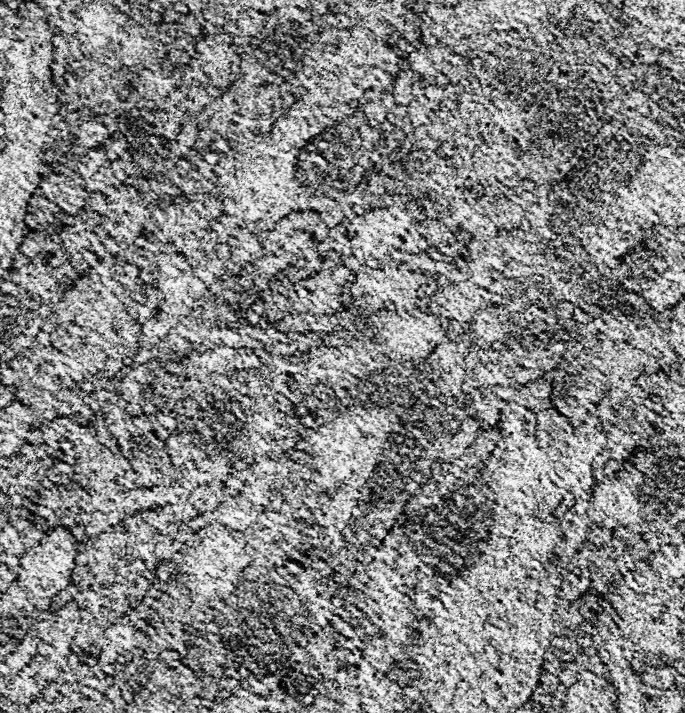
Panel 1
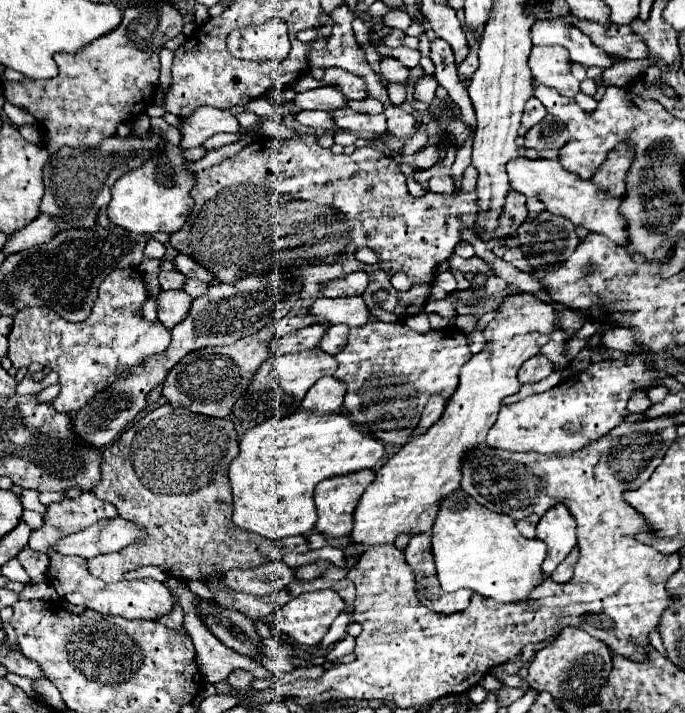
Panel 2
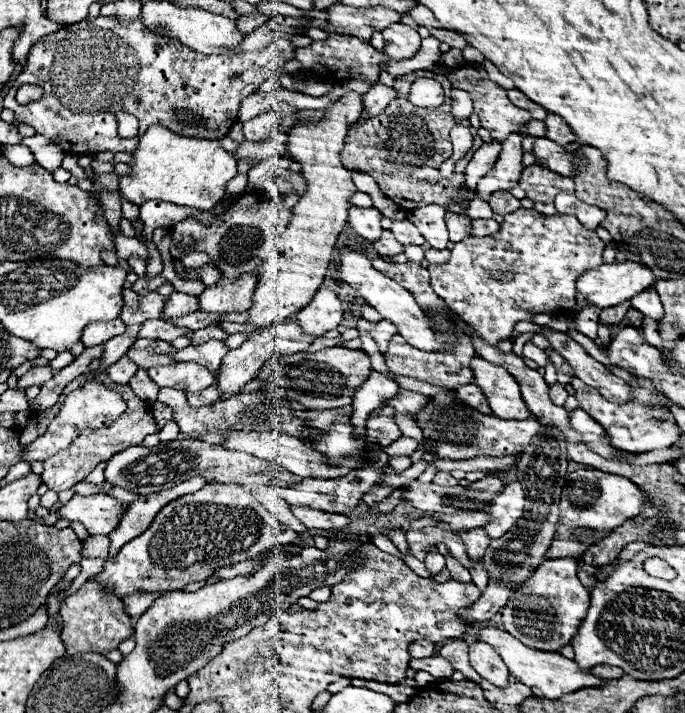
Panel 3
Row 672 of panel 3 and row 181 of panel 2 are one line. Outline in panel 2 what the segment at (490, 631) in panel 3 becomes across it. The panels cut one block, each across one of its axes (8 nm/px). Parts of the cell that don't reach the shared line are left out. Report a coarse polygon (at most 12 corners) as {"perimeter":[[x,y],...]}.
{"perimeter":[[518,158],[510,184],[632,252],[612,196],[558,160]]}

